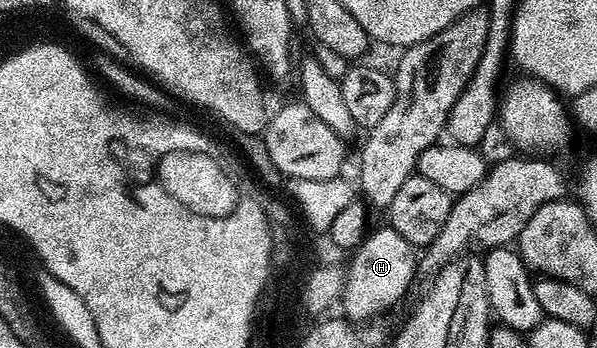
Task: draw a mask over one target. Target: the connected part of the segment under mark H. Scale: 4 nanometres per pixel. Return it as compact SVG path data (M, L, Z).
M388 225L370 230L365 240L352 252L353 261L347 266L345 289L339 304L344 318L350 321L373 321L389 311L409 291L413 274L419 271L419 255L407 241Z

